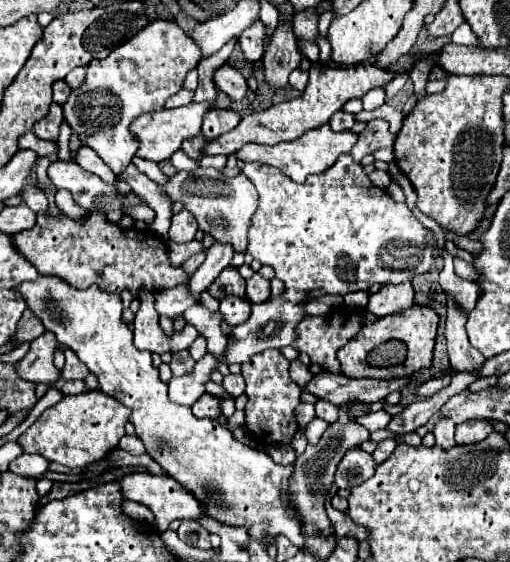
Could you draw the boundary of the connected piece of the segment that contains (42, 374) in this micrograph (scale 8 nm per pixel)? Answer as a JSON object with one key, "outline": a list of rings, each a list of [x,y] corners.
{"outline":[[[43,332],[39,338],[31,342],[31,350],[27,356],[17,364],[17,372],[35,384],[43,382],[49,386],[49,382],[57,382],[61,378],[61,370],[53,364],[53,352],[57,348],[57,340],[53,332]]]}

